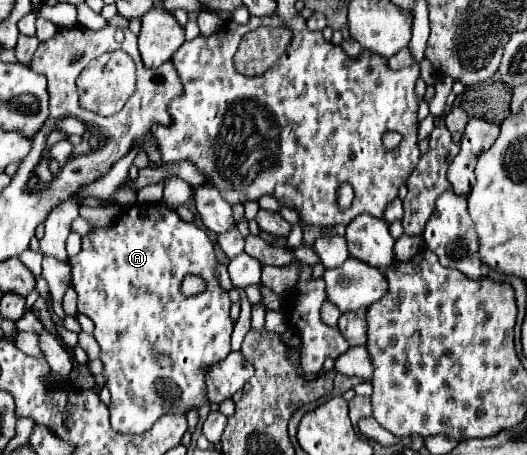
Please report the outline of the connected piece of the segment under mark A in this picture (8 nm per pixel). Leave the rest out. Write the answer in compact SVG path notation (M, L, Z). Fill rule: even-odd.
M164 202L146 204L146 208L140 206L140 204L134 204L134 206L124 208L120 212L120 216L110 226L100 228L100 230L92 230L86 236L82 236L82 250L74 258L70 258L70 262L72 262L72 286L78 292L78 312L84 312L86 316L92 318L92 322L94 322L94 338L100 344L100 360L104 364L104 378L106 378L106 386L112 392L112 402L110 402L112 428L116 432L122 432L122 434L144 432L160 416L164 416L168 412L170 414L186 414L190 408L200 408L206 402L206 368L212 368L216 362L220 362L222 358L226 358L232 352L230 338L232 338L232 330L234 330L234 322L232 322L232 316L230 316L230 304L232 302L228 298L228 292L220 286L218 276L216 276L218 260L216 260L216 254L214 254L214 242L212 242L210 234L206 230L202 230L196 222L186 222L172 206L168 206ZM188 274L200 276L208 284L208 288L204 292L200 292L200 294L184 296L180 292L180 286L182 286L182 280ZM158 352L168 354L174 360L174 366L162 366L160 368L158 362L156 362Z

